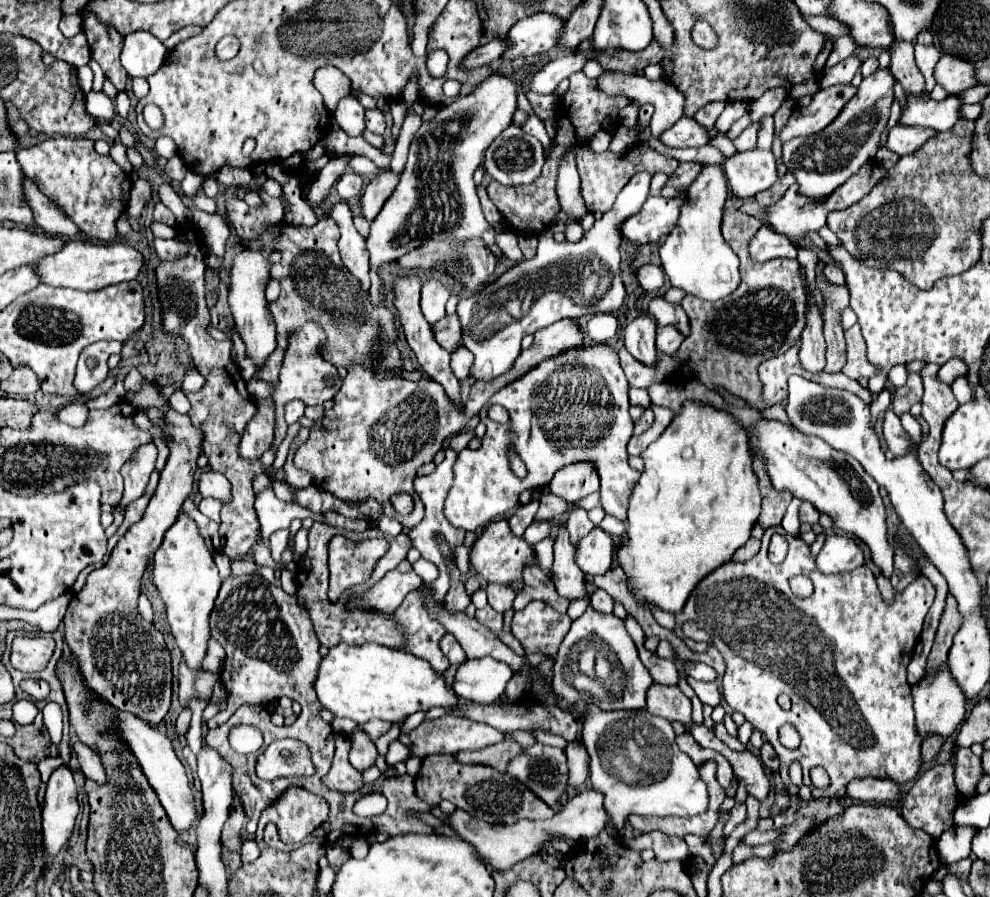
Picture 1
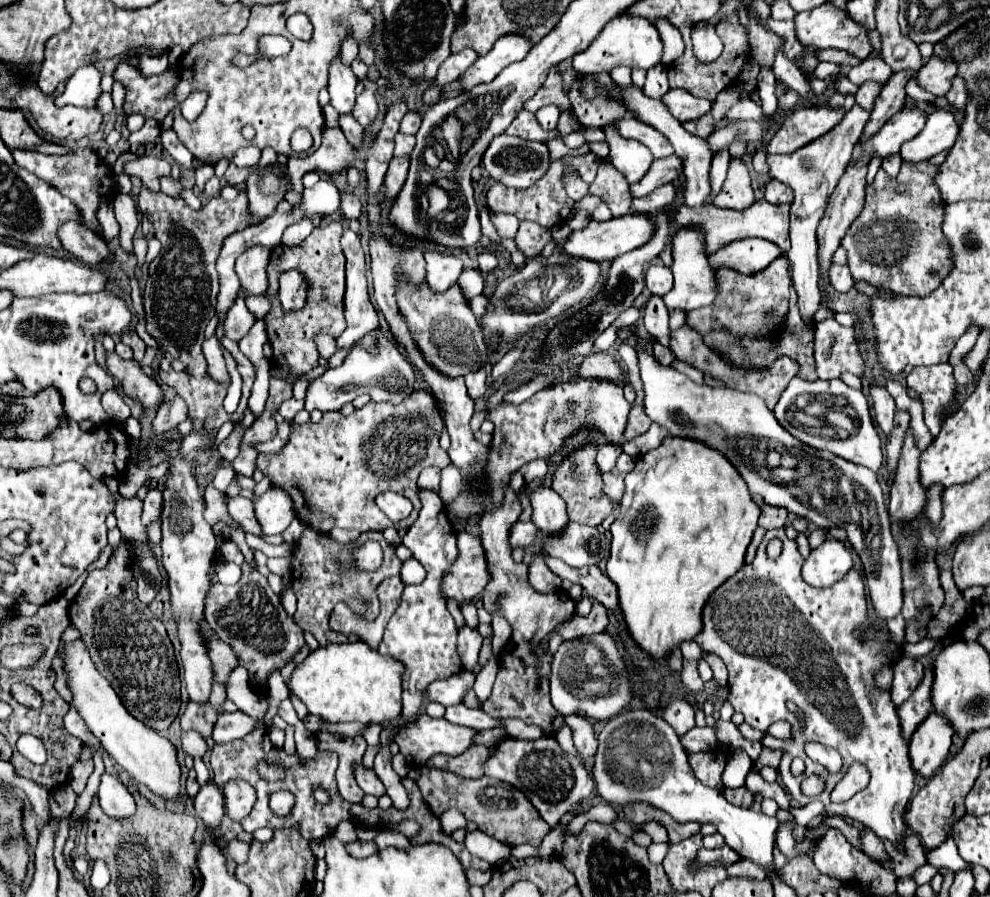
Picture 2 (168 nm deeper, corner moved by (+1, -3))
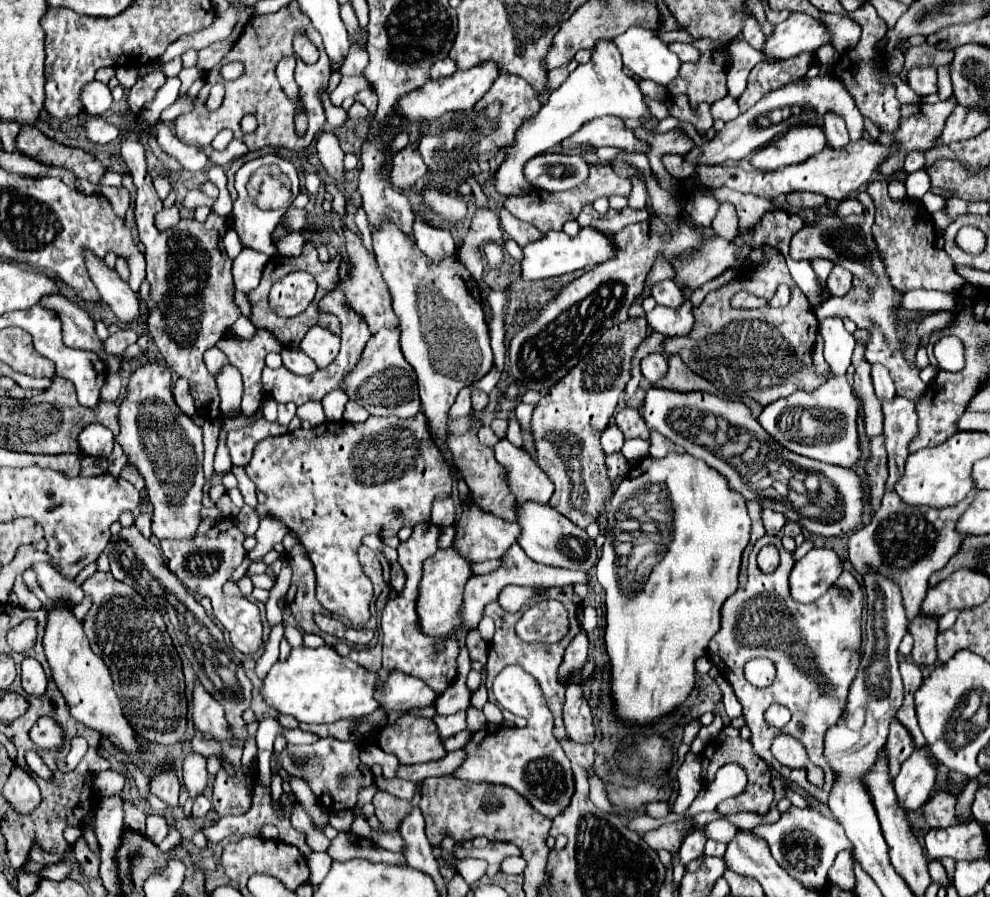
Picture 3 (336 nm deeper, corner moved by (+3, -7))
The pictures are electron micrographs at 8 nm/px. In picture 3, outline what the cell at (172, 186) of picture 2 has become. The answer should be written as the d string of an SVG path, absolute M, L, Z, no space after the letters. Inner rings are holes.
M170 206L170 208L164 208L157 215L155 215L156 227L159 230L170 230L180 220L178 216L178 206Z

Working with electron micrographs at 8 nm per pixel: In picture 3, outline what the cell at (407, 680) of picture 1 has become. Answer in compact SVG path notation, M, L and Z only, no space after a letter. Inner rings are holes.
M330 646L294 648L288 660L276 662L264 678L264 698L280 714L290 714L308 724L330 724L348 718L364 718L380 708L374 692L380 688L378 672L368 672Z

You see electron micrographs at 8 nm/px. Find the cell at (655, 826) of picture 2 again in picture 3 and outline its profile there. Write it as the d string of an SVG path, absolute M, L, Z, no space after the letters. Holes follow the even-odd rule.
M652 802L646 806L646 814L652 816L652 818L662 818L666 816L670 810L668 810L668 804L666 802Z

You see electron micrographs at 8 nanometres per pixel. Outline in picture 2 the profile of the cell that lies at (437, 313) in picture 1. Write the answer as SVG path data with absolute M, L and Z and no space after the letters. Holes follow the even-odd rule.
M436 246L424 248L424 258L426 258L426 280L438 292L446 290L446 286L452 286L464 268L464 262L456 254L442 252Z

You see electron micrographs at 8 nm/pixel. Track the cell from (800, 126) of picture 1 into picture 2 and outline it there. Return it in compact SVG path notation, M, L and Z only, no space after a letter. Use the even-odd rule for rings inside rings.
M826 106L800 108L784 118L782 128L766 144L766 152L790 154L830 132L842 120L842 116L842 110L826 110Z

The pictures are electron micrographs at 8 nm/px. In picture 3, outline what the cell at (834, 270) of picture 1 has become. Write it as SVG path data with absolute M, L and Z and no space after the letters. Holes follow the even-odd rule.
M834 266L826 282L832 296L844 296L852 288L852 274L848 274L848 270L844 270L842 266Z

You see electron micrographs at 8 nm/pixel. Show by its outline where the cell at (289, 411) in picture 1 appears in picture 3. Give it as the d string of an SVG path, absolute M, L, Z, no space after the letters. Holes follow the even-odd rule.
M288 402L288 404L278 404L278 422L288 426L288 422L296 416L296 404Z

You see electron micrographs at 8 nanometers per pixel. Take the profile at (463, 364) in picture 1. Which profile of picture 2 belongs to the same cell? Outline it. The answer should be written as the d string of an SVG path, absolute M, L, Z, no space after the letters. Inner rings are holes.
M472 370L470 374L464 376L464 380L466 380L466 388L472 400L484 398L486 394L486 372L484 370Z

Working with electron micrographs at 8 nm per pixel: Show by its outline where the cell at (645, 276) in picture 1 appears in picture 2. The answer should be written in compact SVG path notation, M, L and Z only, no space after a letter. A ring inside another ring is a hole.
M652 264L646 272L646 288L656 294L656 296L664 296L672 290L672 272L666 268L666 266L658 266L658 264Z

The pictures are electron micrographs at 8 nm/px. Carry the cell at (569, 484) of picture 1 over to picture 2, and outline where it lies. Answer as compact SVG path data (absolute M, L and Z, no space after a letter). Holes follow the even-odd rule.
M606 442L598 448L598 454L596 454L596 462L600 466L602 472L608 472L614 468L616 464L616 458L622 454L622 446L620 444L612 444L612 442Z

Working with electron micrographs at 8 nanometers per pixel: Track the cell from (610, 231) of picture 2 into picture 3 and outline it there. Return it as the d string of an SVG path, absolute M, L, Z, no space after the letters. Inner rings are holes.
M586 226L578 232L578 236L568 236L566 232L548 232L538 242L532 242L524 248L522 260L522 278L524 280L544 280L550 276L562 276L568 272L576 272L582 268L592 268L606 258L616 258L616 242L612 242L612 234L604 234L602 230L592 230Z

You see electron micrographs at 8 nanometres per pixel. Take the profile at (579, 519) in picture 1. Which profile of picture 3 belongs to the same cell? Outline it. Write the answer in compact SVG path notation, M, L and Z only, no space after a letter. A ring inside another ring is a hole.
M628 318L626 322L620 322L606 330L602 338L592 346L592 350L582 358L552 390L550 396L542 398L532 414L532 436L536 442L536 454L538 454L538 466L548 474L552 484L556 486L550 506L558 510L562 516L572 520L576 526L586 528L588 524L596 522L602 508L608 504L612 496L612 482L606 476L604 466L604 452L600 448L600 434L608 426L610 416L614 414L614 408L618 404L618 396L624 390L626 382L630 380L630 358L634 348L648 336L648 324L646 318Z

